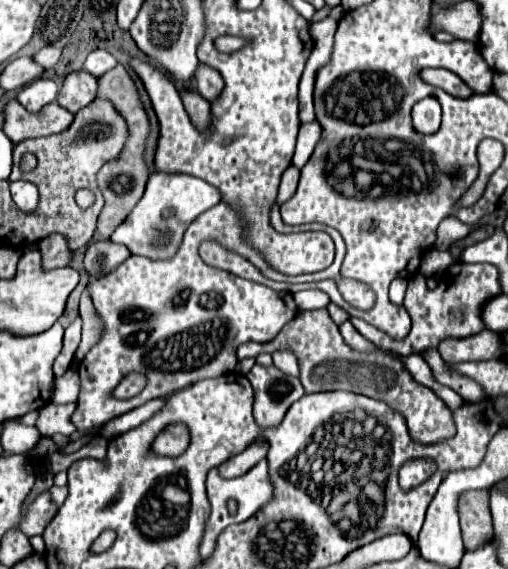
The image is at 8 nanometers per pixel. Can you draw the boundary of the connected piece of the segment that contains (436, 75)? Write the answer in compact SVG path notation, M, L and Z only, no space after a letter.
M425 68L425 70L421 70L421 78L425 82L445 90L451 96L457 96L457 98L471 96L471 88L457 74L453 74L449 70L443 70L443 68Z

